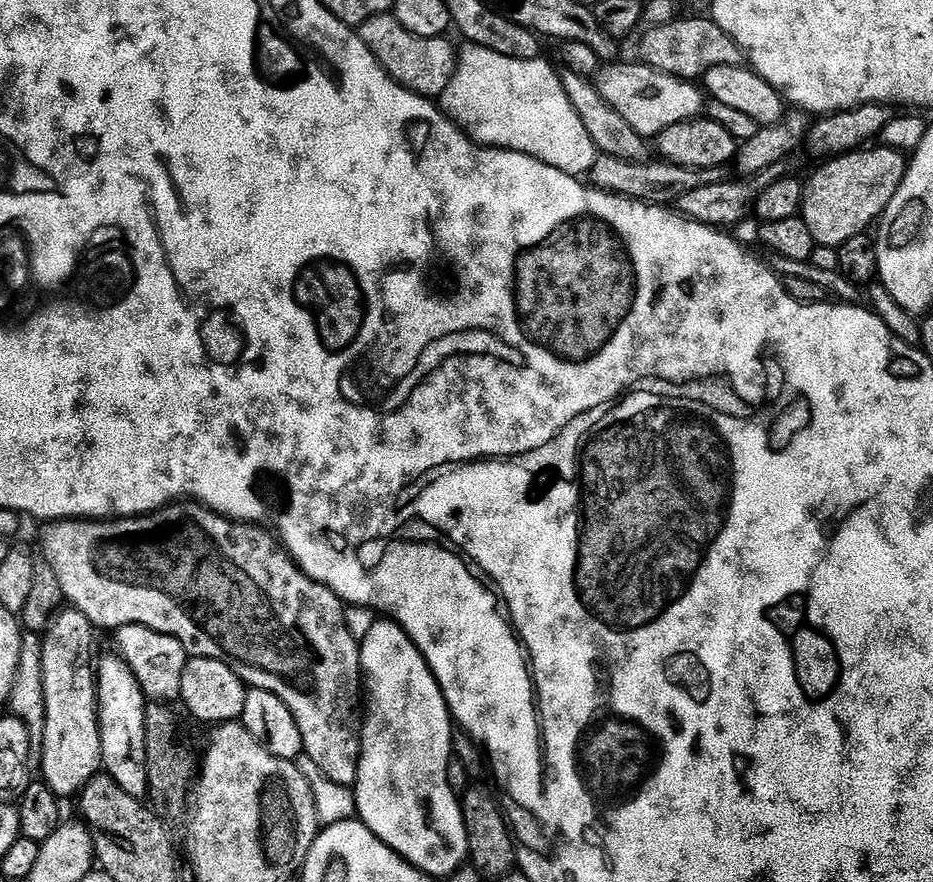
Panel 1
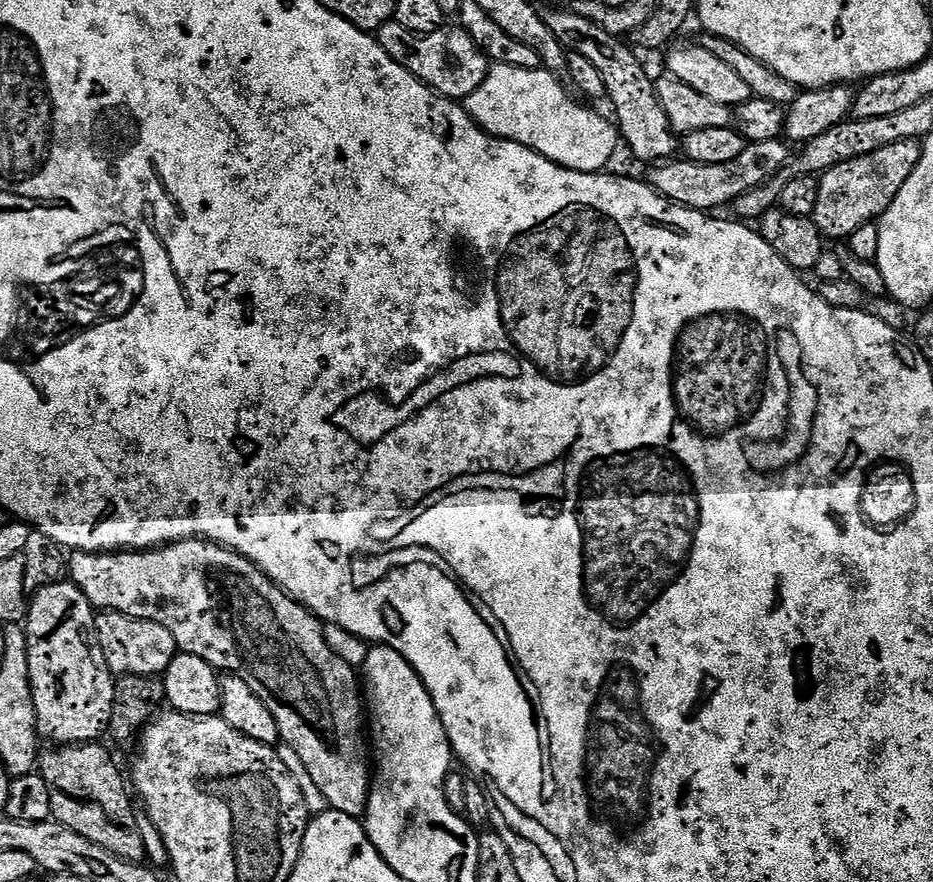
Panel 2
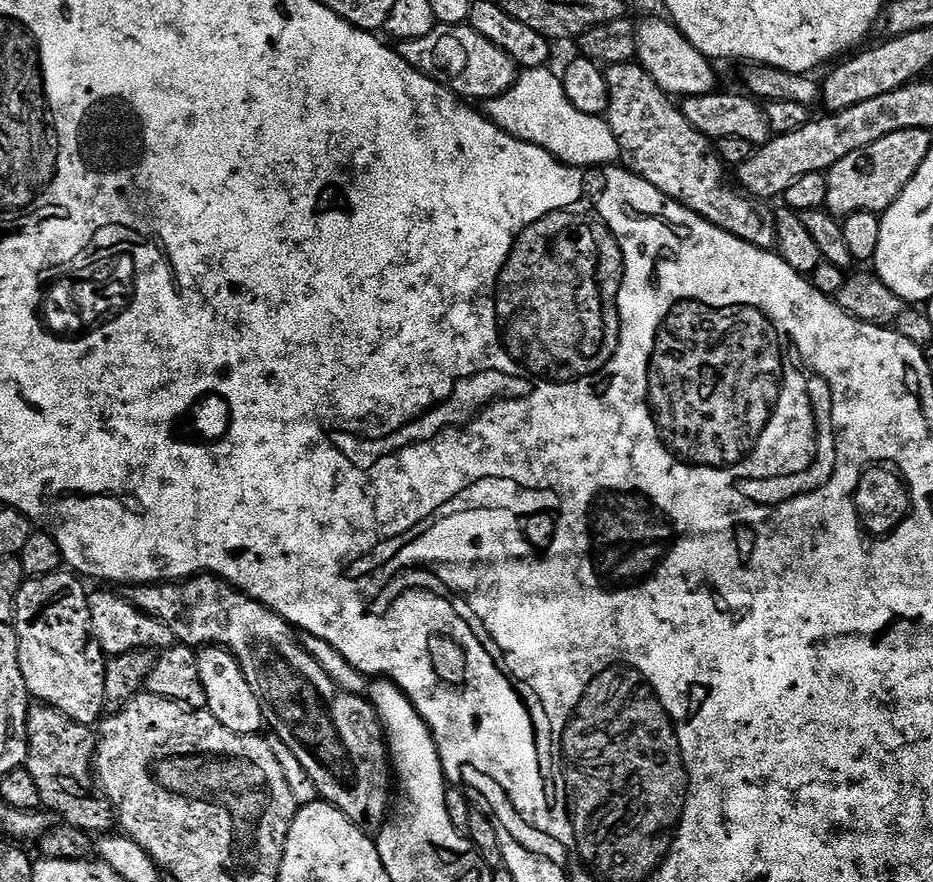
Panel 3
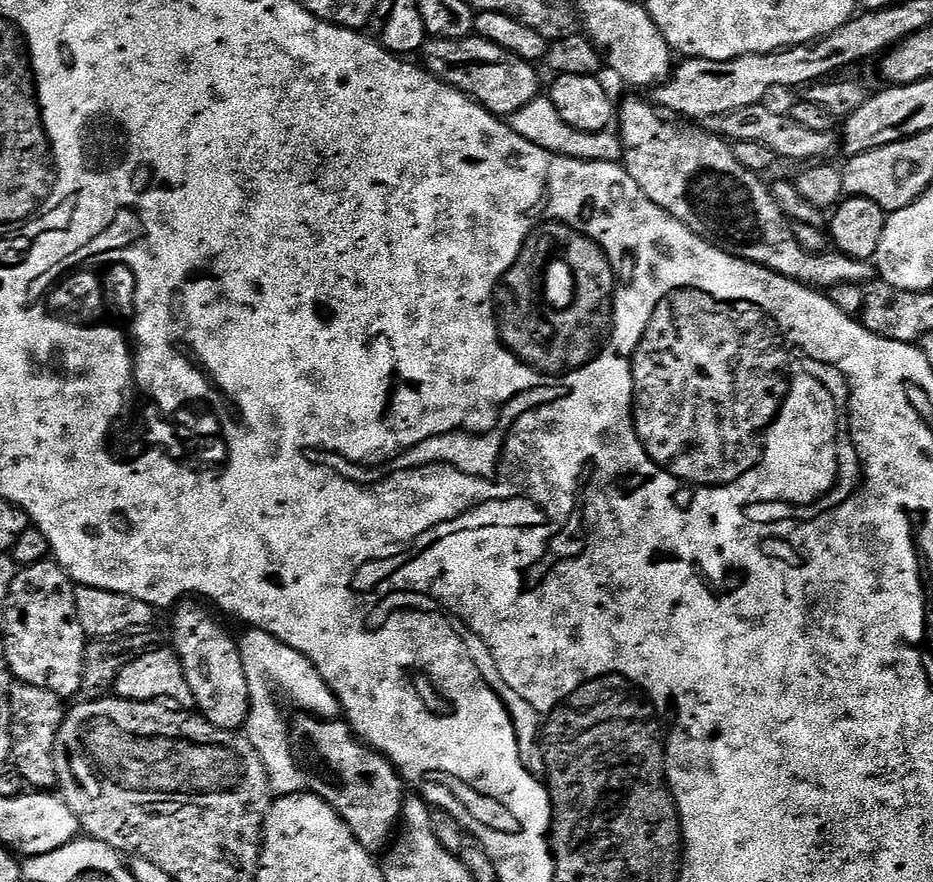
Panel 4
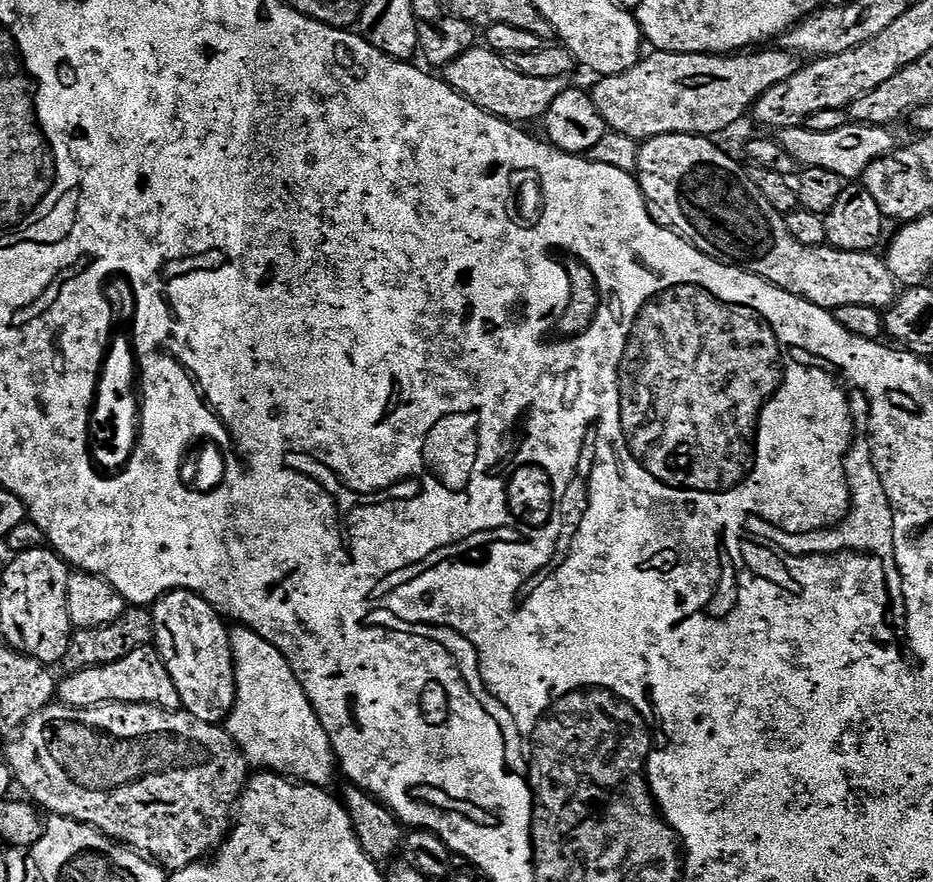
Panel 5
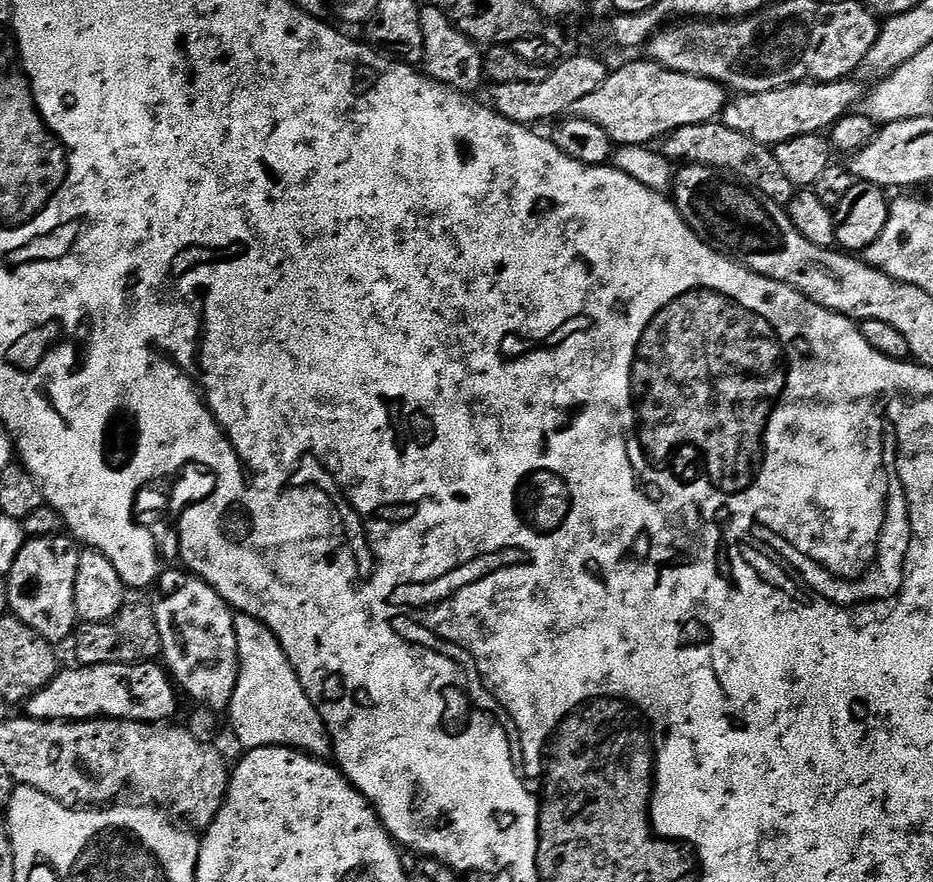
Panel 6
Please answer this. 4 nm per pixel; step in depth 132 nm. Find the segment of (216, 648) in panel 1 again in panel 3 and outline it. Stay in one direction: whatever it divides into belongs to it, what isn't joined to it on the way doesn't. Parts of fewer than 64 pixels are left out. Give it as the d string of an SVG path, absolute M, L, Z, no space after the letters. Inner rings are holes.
M201 574L183 582L137 584L127 589L126 597L146 615L166 622L166 626L174 630L181 645L219 646L234 654L238 666L242 666L242 674L246 674L246 682L250 682L250 690L254 690L254 698L258 698L258 706L262 706L265 725L269 729L272 727L275 736L290 746L290 754L302 762L302 770L310 774L310 782L314 782L317 797L346 814L346 818L366 834L375 834L384 827L394 796L394 773L390 767L388 745L384 743L380 717L363 695L352 690L341 690L332 681L302 640L299 640L301 637L297 629L274 610L250 598L245 592L239 592L219 576Z

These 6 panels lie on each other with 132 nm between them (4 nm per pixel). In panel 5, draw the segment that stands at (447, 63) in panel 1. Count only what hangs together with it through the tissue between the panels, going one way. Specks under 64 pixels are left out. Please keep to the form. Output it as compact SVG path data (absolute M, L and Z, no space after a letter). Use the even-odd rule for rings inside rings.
M474 46L454 58L454 62L443 65L442 78L482 110L513 122L539 121L550 110L550 102L566 87L561 78L530 78L530 74L519 72L501 53L487 46Z

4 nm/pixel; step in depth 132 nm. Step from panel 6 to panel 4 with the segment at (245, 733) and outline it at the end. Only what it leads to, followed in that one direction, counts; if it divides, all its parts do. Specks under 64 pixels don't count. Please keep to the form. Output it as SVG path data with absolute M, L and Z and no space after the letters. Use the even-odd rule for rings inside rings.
M249 627L247 631L248 633L244 637L241 635L238 640L240 657L244 663L252 698L246 735L266 766L273 793L277 797L294 796L305 791L305 769L294 751L289 721L287 719L284 721L284 716L280 713L280 704L276 701L276 684L284 692L322 692L322 694L328 692L328 684L315 666L298 650L286 646L281 640L275 640L269 632L264 632L261 628Z

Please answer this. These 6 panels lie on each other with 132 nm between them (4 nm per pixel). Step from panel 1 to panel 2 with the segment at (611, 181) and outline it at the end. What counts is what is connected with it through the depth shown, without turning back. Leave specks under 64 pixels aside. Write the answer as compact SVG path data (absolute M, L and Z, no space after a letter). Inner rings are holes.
M783 139L770 142L745 143L742 154L734 158L734 162L721 162L706 166L702 162L694 162L687 158L669 158L653 163L646 175L646 182L660 196L665 196L671 204L683 208L693 208L695 212L715 213L715 208L727 209L746 190L754 190L754 186L762 186L774 174L781 172L788 165L790 148Z

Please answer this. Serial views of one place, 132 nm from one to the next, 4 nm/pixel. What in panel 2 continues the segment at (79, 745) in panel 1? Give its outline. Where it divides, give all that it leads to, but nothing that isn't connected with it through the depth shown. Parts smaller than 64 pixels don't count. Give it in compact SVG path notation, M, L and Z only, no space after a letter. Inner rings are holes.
M71 582L63 584L47 584L44 588L38 589L31 597L28 605L28 618L26 621L26 631L28 634L28 653L30 654L30 682L32 683L32 697L34 698L34 710L36 711L36 730L41 741L52 740L56 746L71 746L74 744L90 744L101 739L100 735L109 731L112 722L112 707L114 706L114 690L116 680L111 670L108 668L107 660L104 657L102 646L96 632L97 613L92 607L92 603L78 590L78 586Z

